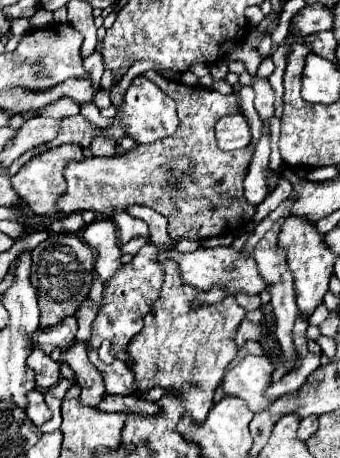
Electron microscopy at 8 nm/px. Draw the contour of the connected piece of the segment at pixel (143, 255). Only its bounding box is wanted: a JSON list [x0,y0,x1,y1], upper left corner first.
[87,244,163,362]

